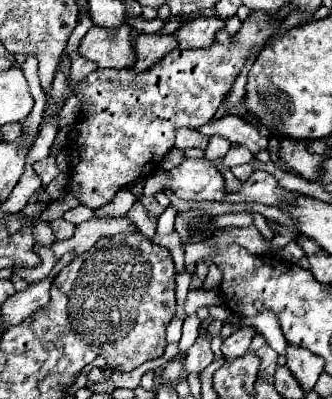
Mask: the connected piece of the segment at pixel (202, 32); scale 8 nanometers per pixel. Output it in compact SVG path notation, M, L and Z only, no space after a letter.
M210 16L188 20L174 34L180 42L180 48L210 48L216 42L216 32L222 28L224 20L218 16Z

